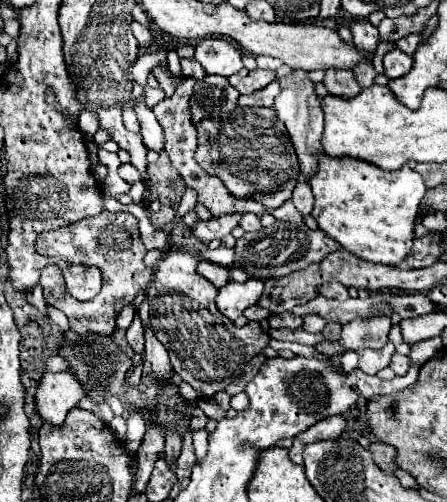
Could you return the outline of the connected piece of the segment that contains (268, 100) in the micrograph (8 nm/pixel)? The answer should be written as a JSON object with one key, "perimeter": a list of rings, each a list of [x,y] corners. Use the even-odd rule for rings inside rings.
{"perimeter":[[[271,82],[263,90],[257,90],[249,96],[239,96],[239,106],[273,106],[273,98],[281,92],[279,82]]]}

